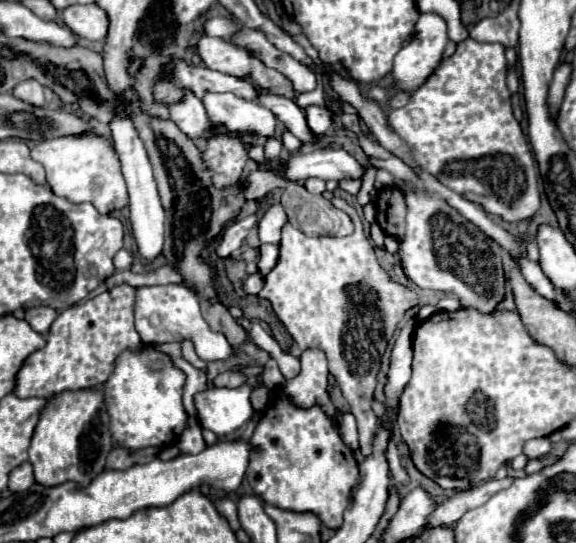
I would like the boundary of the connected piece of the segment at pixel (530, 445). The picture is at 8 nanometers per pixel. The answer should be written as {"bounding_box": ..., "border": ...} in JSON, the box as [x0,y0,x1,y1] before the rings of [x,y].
{"bounding_box":[524,437,550,459],"border":[[[542,437],[542,439],[530,439],[524,445],[524,453],[530,459],[542,459],[542,457],[546,457],[550,453],[550,441],[546,437]]]}

